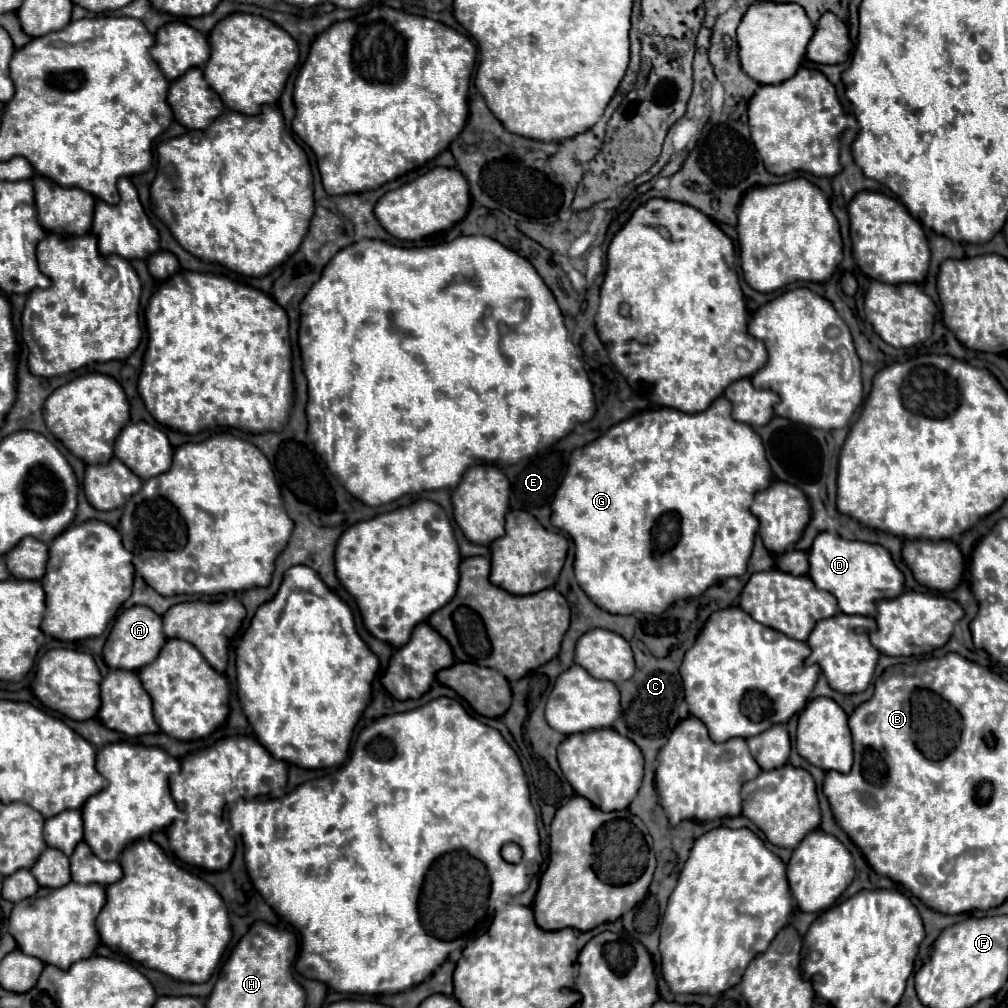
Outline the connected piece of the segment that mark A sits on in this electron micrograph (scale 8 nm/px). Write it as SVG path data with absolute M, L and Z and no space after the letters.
M132 606L128 610L124 610L112 630L110 630L110 636L104 644L104 662L116 670L140 670L142 666L146 666L148 662L152 662L156 658L156 654L162 650L166 642L166 636L162 632L162 618L150 610L148 606Z

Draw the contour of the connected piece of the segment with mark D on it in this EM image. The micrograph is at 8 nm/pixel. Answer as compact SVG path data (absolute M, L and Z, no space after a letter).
M822 532L816 536L808 550L810 572L808 576L816 588L836 596L838 608L844 614L876 616L876 602L896 598L904 590L904 574L894 566L888 550L878 544L866 544L856 540L844 540L838 534Z

